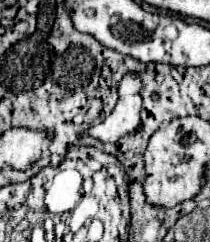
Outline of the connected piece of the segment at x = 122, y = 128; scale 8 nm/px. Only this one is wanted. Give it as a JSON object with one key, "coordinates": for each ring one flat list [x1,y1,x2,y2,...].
{"coordinates":[[126,72,118,84,118,102,112,114,98,126,90,128,90,136,102,142,116,142,120,136,134,132,140,126,140,108,142,108,142,88,144,82,140,74]]}

